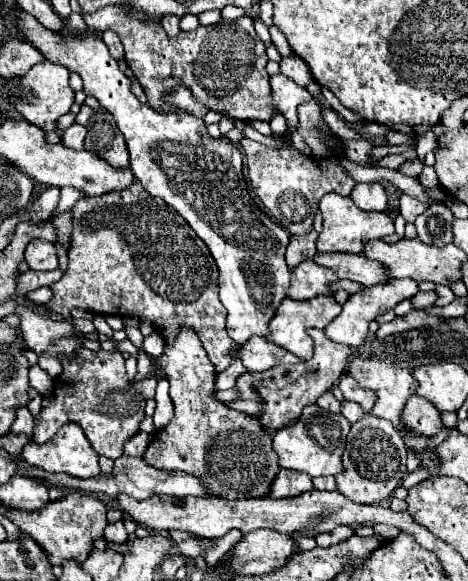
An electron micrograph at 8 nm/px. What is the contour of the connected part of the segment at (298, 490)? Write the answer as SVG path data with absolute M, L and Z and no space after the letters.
M280 470L274 484L272 484L272 498L292 498L312 490L312 478L308 474L296 470Z

